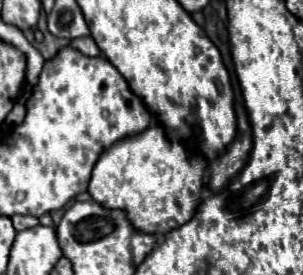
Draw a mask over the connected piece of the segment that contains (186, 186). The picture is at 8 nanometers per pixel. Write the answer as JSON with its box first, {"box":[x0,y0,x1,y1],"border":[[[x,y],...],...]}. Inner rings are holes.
{"box":[89,123,205,235],"border":[[[153,123],[143,133],[121,139],[103,151],[91,173],[89,195],[105,209],[123,209],[137,231],[165,235],[195,215],[203,199],[205,165],[201,155],[175,151],[165,139],[163,127]]]}

